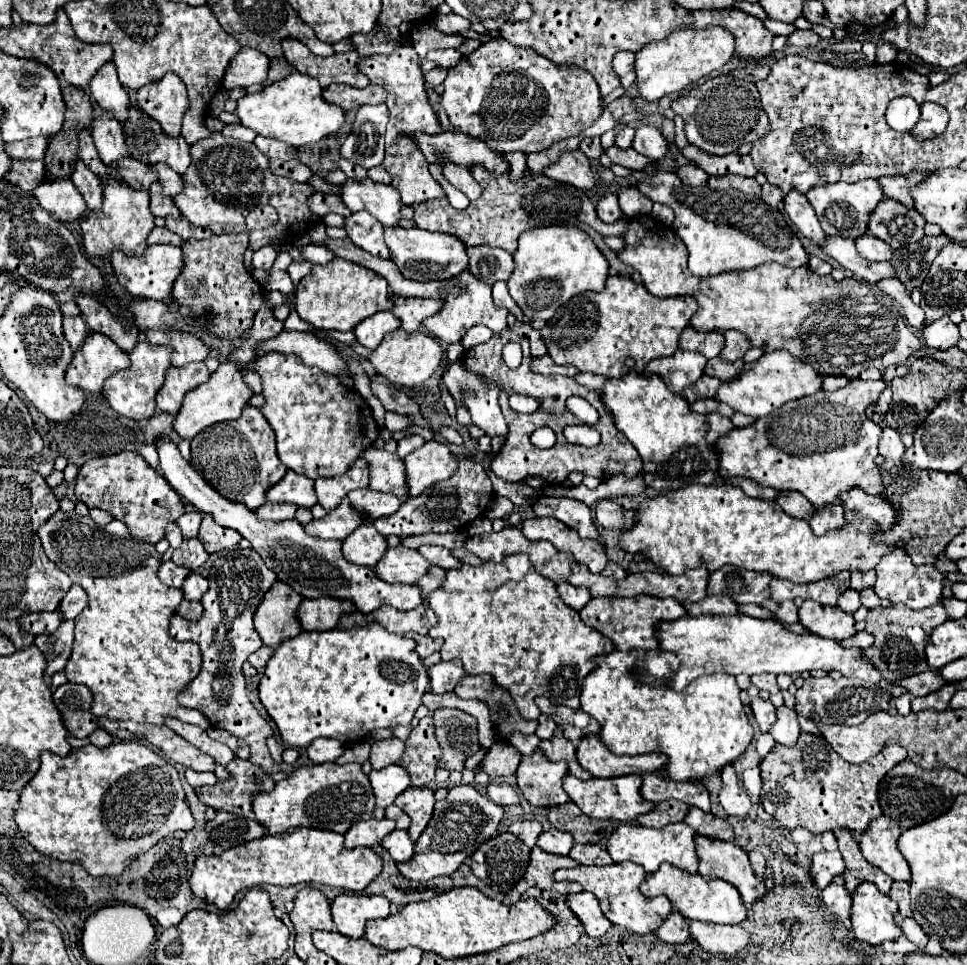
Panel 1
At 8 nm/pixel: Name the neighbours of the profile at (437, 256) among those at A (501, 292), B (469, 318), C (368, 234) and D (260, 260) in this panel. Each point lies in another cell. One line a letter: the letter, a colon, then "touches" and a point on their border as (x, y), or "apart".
A: apart
B: touches (458, 274)
C: touches (385, 243)
D: apart

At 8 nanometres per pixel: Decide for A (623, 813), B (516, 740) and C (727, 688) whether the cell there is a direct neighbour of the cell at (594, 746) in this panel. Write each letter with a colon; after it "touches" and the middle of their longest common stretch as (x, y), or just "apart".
A: touches (617, 776)
B: apart
C: touches (634, 754)

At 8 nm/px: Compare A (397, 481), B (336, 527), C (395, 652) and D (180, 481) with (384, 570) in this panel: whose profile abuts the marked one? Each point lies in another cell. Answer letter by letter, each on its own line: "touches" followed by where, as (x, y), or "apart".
A: apart
B: apart
C: apart
D: touches (390, 582)

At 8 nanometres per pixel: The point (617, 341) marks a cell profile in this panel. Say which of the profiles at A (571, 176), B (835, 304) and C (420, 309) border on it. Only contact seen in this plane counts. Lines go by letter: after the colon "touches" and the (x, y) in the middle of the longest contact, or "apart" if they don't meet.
A: apart
B: touches (673, 296)
C: apart

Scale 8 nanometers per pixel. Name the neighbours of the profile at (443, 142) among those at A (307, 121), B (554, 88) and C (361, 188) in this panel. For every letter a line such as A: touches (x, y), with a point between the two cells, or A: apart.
A: apart
B: touches (478, 139)
C: apart

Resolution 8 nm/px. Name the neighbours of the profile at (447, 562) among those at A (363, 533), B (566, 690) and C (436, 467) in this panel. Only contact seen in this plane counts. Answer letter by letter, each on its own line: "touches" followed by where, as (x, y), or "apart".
A: apart
B: touches (454, 568)
C: apart

